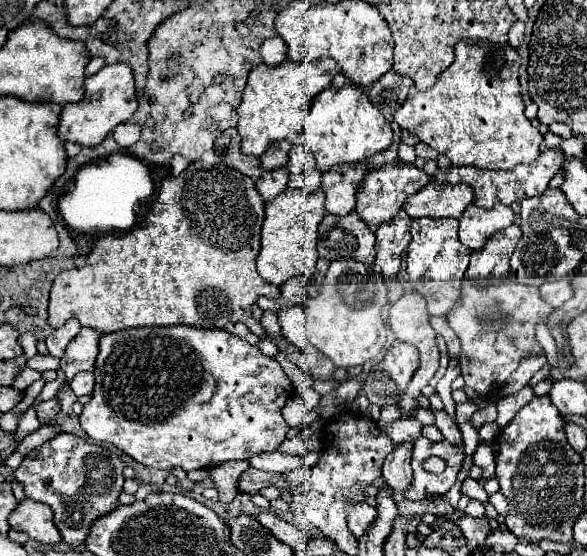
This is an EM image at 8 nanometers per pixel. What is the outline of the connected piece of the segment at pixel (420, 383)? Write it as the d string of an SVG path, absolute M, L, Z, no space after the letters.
M415 290L403 292L403 296L389 308L389 324L391 324L391 330L395 332L397 340L413 344L419 350L419 356L421 356L421 366L415 372L411 386L407 388L407 394L403 396L403 402L399 402L401 410L403 410L403 418L409 418L409 412L413 408L417 408L415 398L421 394L421 388L429 384L429 380L433 378L433 374L439 368L439 350L437 350L437 344L435 344L435 330L429 324L429 312L427 312L427 306L425 306L425 298Z

